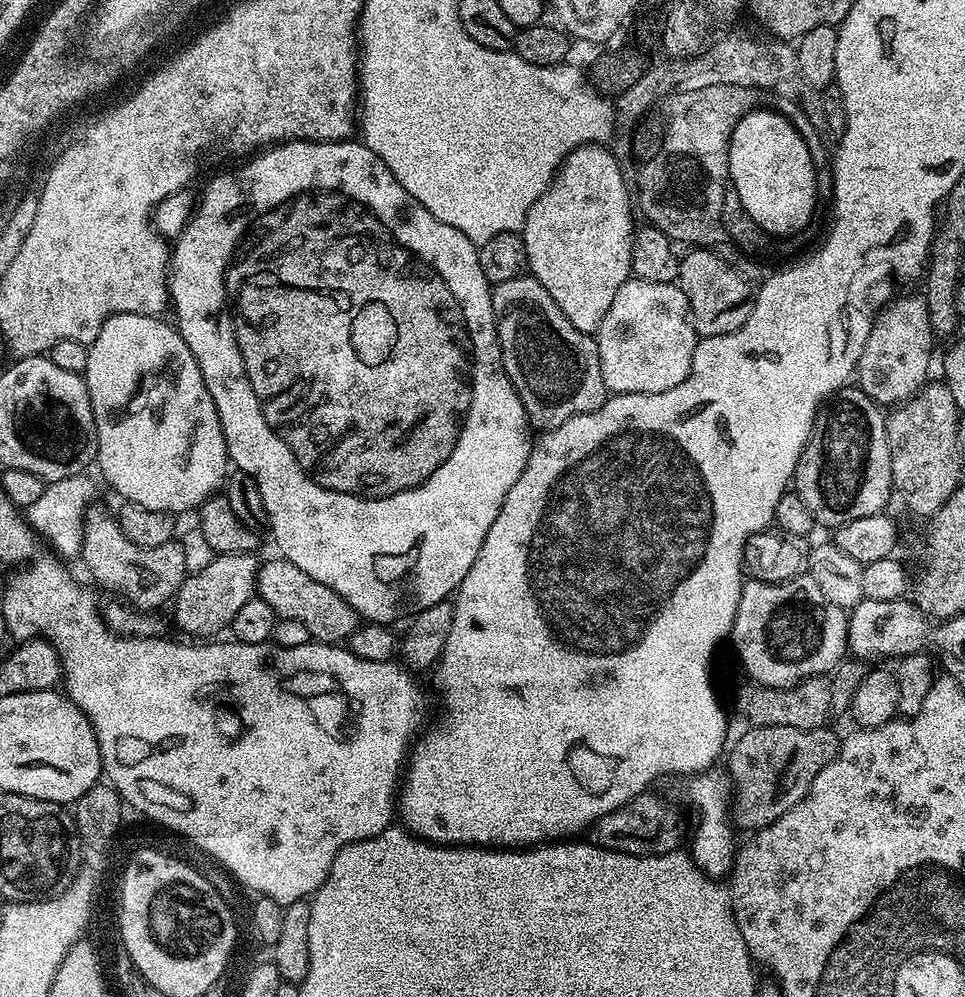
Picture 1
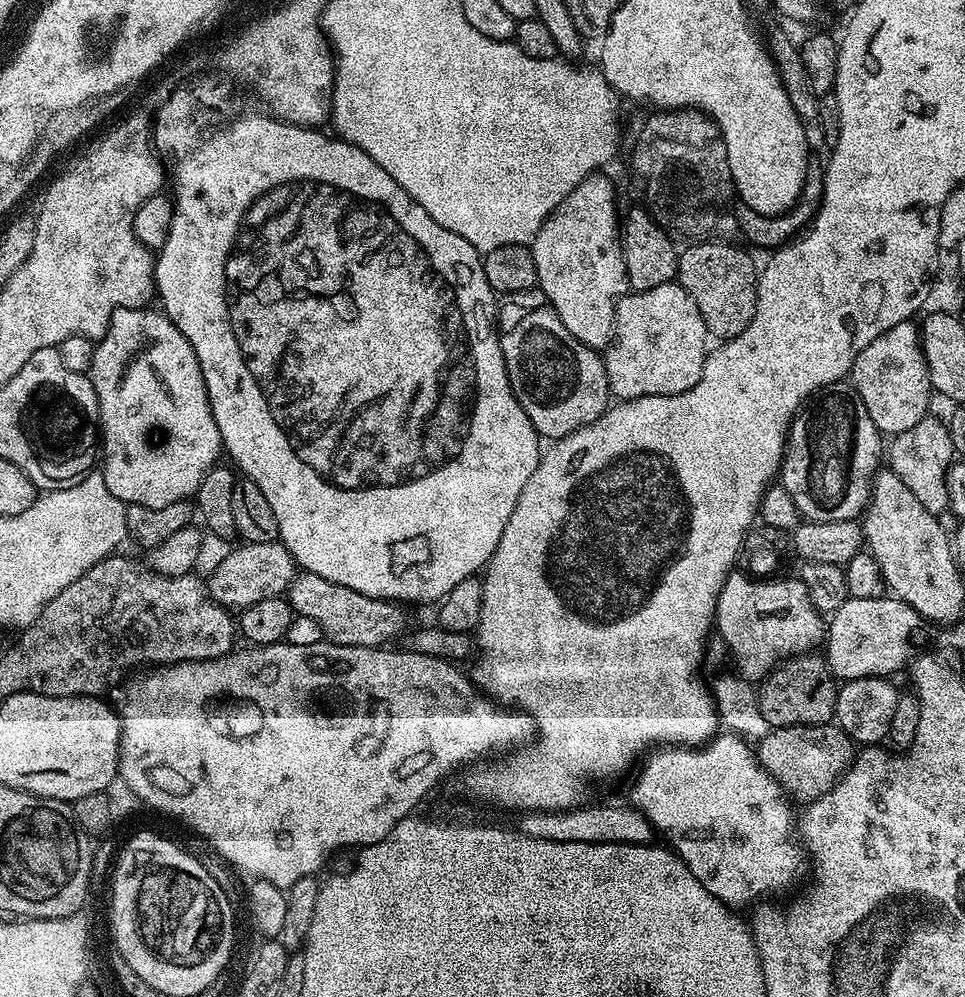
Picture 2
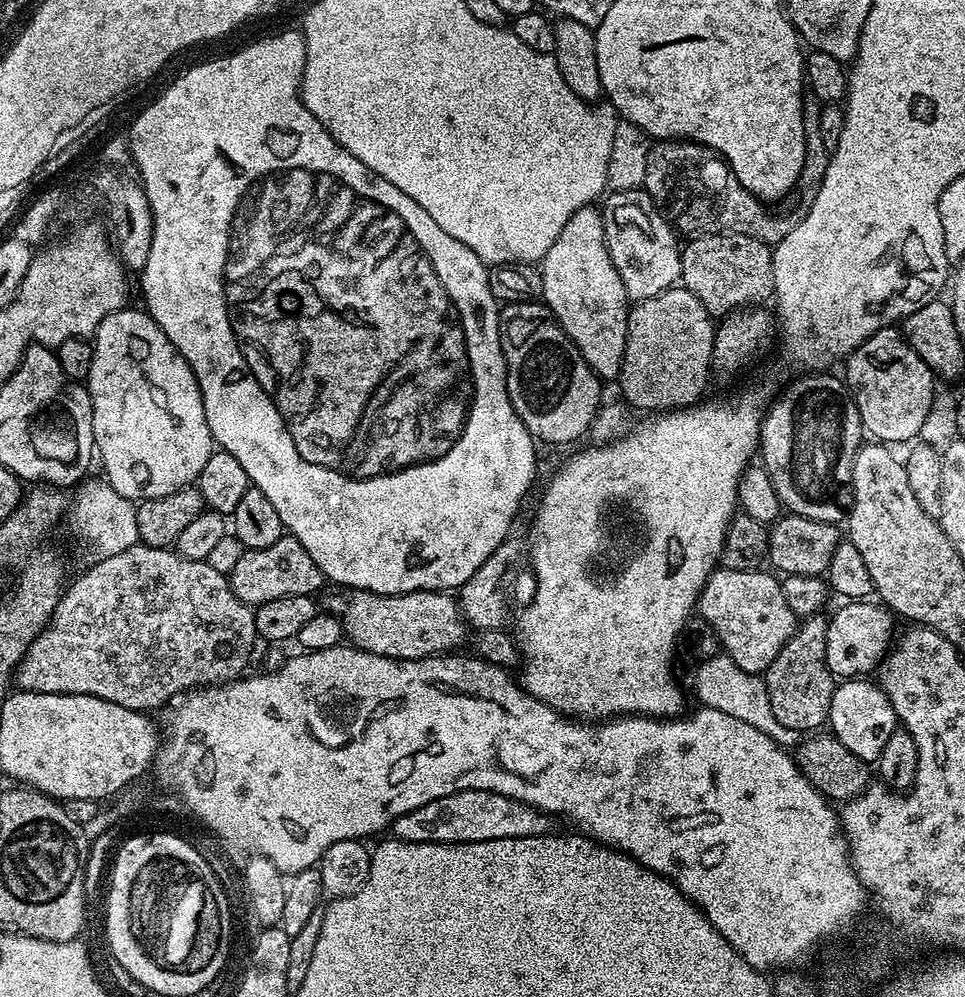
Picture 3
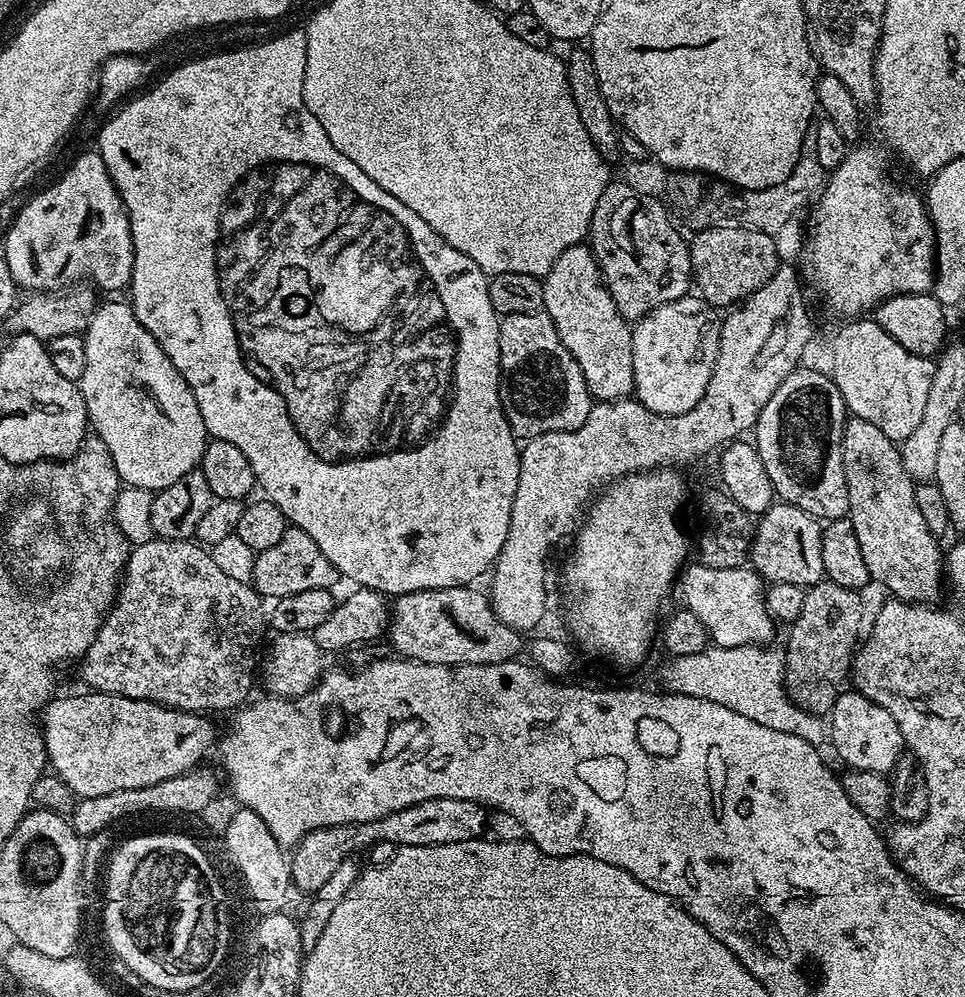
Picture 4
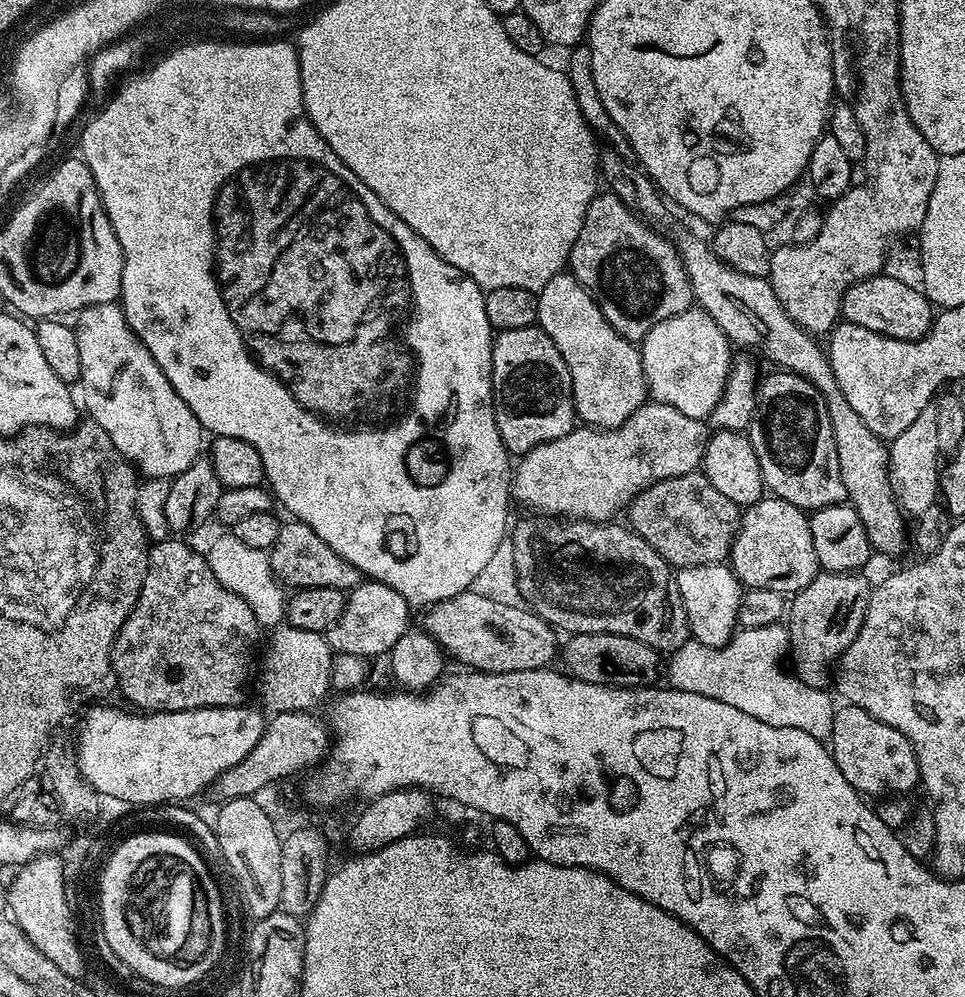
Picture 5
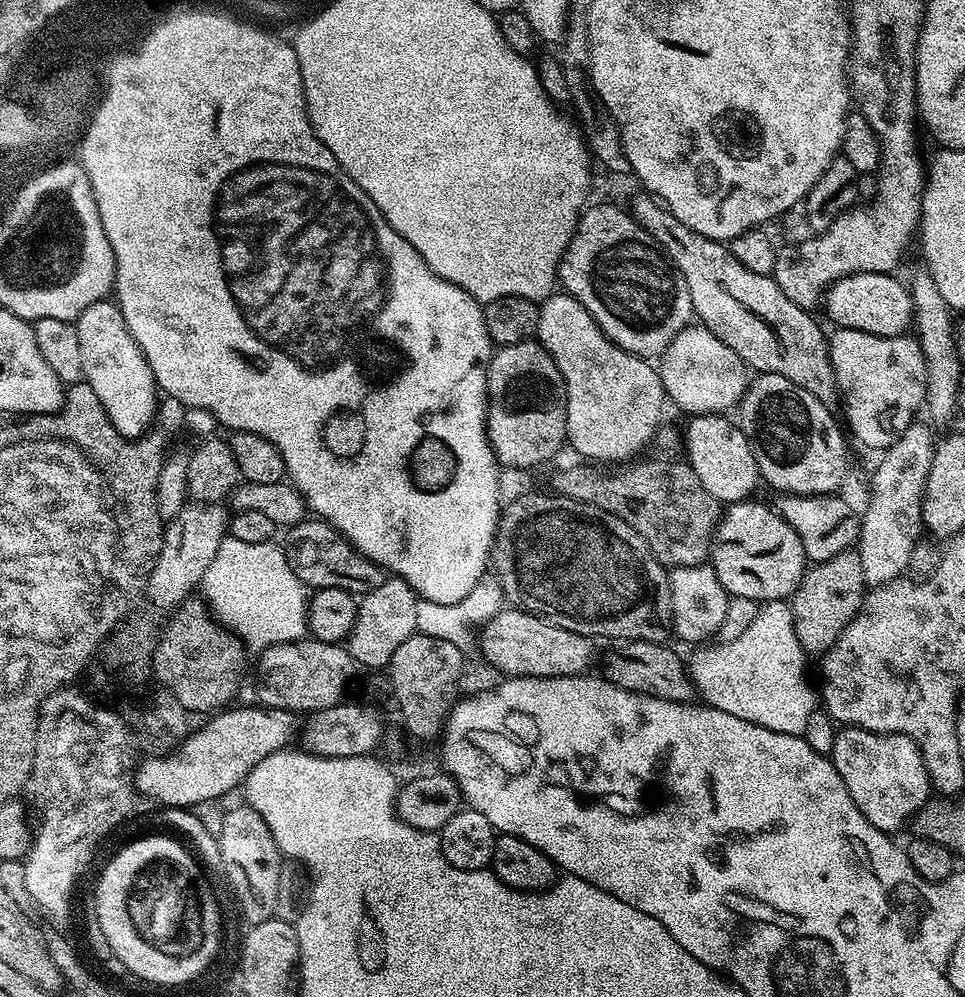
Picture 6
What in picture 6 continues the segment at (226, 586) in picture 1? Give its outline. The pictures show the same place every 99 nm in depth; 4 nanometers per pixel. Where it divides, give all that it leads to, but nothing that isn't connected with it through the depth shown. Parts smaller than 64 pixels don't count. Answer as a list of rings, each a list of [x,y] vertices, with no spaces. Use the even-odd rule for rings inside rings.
[[[305,518],[287,529],[286,536],[288,544],[283,545],[283,550],[290,562],[290,570],[294,570],[294,574],[298,574],[298,578],[309,589],[337,588],[353,594],[363,594],[378,590],[378,586],[382,586],[386,579],[383,568],[363,556],[342,533],[322,519]]]

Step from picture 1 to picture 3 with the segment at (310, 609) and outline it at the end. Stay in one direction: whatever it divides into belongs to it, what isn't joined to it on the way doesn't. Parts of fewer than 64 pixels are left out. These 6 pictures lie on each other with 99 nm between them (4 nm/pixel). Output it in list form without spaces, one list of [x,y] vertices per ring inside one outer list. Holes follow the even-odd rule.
[[[344,588],[326,597],[323,607],[340,617],[344,635],[355,647],[395,660],[443,656],[459,649],[456,647],[470,632],[464,615],[460,613],[457,597],[448,592],[378,594],[361,588]]]

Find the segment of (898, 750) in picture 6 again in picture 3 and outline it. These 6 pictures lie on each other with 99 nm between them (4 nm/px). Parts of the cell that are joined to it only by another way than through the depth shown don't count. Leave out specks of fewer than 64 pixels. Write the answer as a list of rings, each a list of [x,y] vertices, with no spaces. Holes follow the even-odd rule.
[[[844,678],[837,683],[834,694],[830,698],[827,727],[830,729],[831,735],[836,736],[838,742],[842,742],[842,746],[846,746],[846,750],[850,750],[850,754],[858,754],[858,758],[876,762],[879,761],[886,742],[890,742],[890,734],[894,734],[898,721],[890,698],[880,689],[879,683],[872,681],[871,684],[870,681],[871,679],[868,678]]]

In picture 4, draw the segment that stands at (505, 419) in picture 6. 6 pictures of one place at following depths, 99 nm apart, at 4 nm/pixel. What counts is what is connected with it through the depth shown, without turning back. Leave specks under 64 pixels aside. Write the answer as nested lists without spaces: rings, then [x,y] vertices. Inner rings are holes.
[[[548,313],[514,314],[500,325],[500,404],[518,438],[531,438],[558,430],[578,430],[592,413],[594,401],[574,362],[574,354],[562,346]]]

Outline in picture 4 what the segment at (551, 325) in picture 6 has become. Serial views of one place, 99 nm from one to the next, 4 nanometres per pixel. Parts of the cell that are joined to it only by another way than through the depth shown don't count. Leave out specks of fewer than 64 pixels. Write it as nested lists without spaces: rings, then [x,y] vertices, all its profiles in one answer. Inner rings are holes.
[[[583,243],[570,246],[570,250],[554,262],[543,282],[543,311],[554,322],[562,346],[574,354],[574,362],[578,362],[578,370],[582,370],[582,378],[586,378],[593,401],[631,397],[634,386],[633,325],[625,320],[618,306],[614,306],[614,298],[610,298],[591,247]]]

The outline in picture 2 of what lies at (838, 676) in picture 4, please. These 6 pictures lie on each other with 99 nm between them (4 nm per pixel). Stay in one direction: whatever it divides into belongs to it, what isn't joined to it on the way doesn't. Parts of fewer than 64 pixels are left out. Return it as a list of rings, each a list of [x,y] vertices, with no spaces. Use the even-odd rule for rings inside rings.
[[[805,654],[794,656],[791,660],[785,660],[776,665],[767,676],[764,677],[758,688],[758,699],[762,718],[766,718],[769,729],[789,728],[799,724],[827,724],[836,714],[836,694],[838,681],[828,669],[828,661],[823,655]]]

